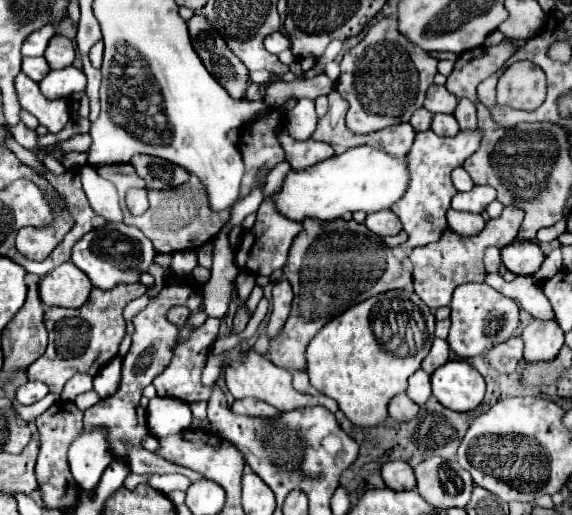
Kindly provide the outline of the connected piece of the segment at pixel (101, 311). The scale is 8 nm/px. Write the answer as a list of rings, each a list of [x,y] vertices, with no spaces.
[[[133,283],[133,285],[117,285],[111,291],[93,289],[87,303],[79,309],[65,309],[65,307],[49,307],[45,311],[45,325],[49,331],[49,345],[47,351],[29,365],[29,381],[41,381],[49,387],[51,393],[61,393],[63,385],[75,373],[97,375],[101,367],[105,367],[119,351],[119,343],[125,335],[125,319],[123,307],[131,301],[141,297],[147,291],[147,285]]]

